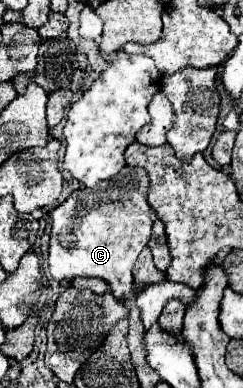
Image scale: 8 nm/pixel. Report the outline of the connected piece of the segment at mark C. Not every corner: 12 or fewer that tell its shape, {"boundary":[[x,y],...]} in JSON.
{"boundary":[[126,166],[50,212],[54,280],[96,276],[140,306],[146,330],[170,280],[134,292],[152,234],[146,170]]}

